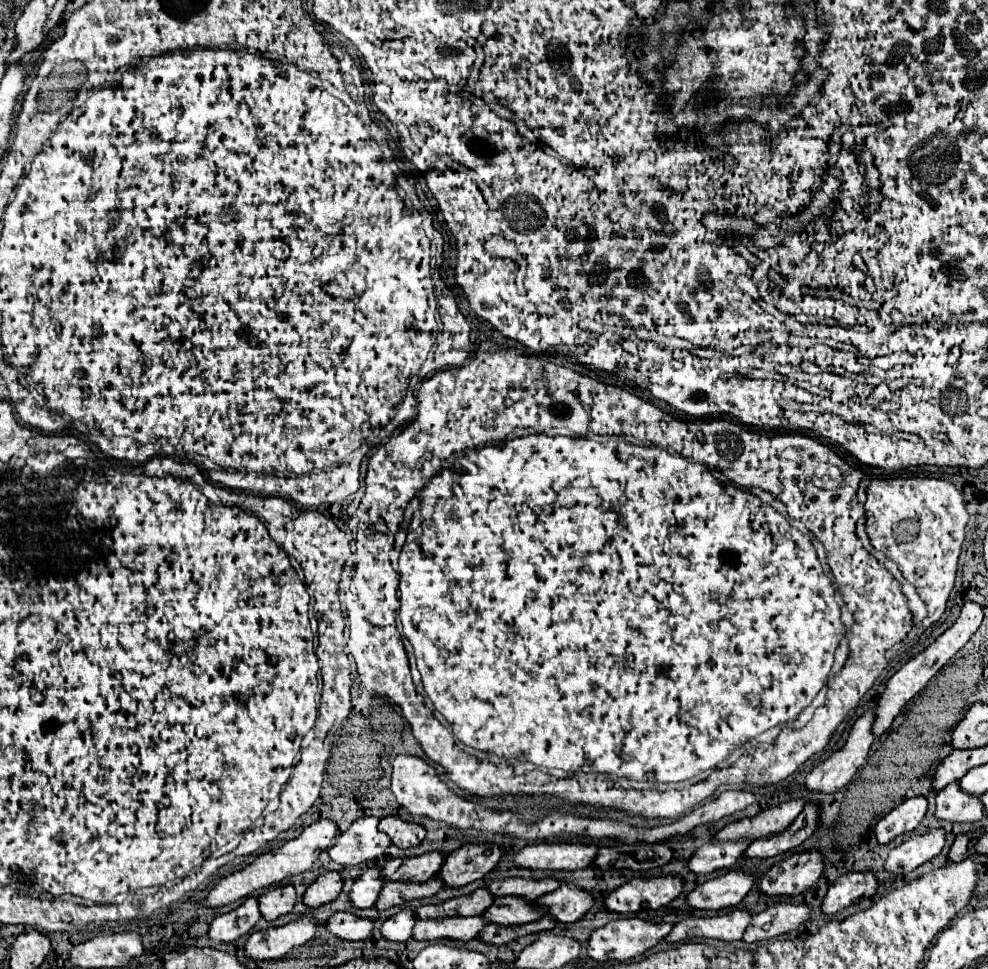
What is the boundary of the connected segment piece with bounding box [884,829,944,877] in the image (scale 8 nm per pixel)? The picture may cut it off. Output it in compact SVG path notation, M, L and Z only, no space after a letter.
M934 829L924 835L912 835L908 841L890 851L884 869L892 873L892 877L902 877L922 863L936 857L944 847L944 829Z

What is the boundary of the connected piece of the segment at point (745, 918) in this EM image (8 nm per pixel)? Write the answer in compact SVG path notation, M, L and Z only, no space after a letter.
M736 909L728 915L718 917L690 917L674 925L674 929L666 935L668 943L686 941L694 937L704 939L720 939L720 941L738 941L748 927L752 915L746 909Z

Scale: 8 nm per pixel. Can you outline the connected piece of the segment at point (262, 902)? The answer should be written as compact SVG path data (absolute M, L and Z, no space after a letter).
M286 885L286 887L276 887L270 889L268 893L264 893L262 897L258 897L258 905L260 905L260 915L266 921L274 921L282 915L288 915L292 911L296 903L296 891L294 885Z

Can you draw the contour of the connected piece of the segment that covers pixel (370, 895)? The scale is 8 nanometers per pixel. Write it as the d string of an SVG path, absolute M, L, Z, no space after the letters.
M378 867L374 869L368 869L362 877L356 879L356 883L352 885L350 893L348 893L348 901L352 907L356 909L368 909L376 903L376 897L382 889L380 885L380 877L376 877L378 873Z

